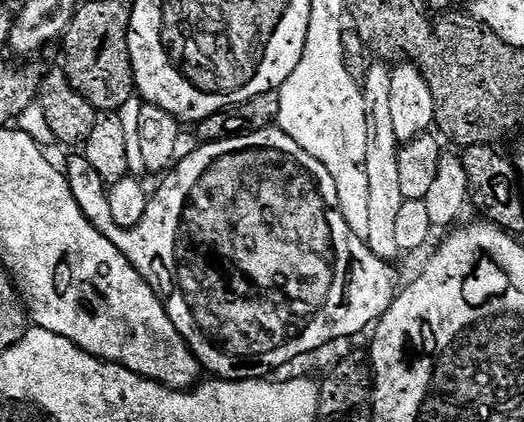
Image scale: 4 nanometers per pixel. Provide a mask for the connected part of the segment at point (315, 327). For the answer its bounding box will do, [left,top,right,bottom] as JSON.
[65,126,397,380]

